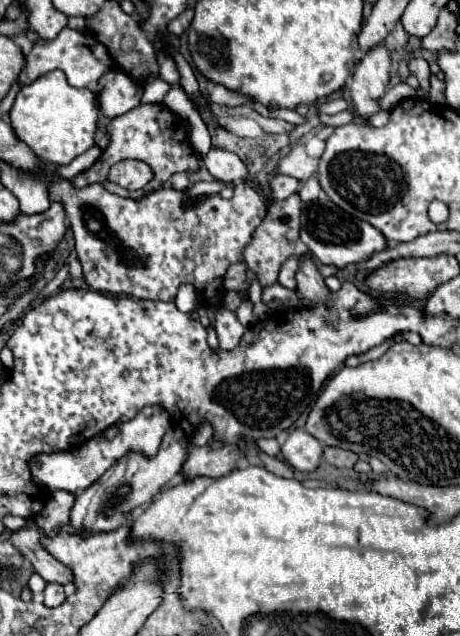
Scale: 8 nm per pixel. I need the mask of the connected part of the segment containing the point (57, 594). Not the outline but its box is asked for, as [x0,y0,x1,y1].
[43,582,65,608]

